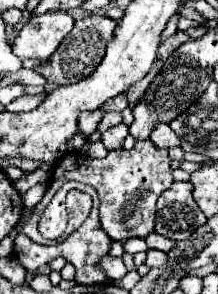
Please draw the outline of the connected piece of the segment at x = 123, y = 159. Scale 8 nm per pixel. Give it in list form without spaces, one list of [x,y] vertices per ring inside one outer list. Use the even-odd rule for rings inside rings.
[[[148,139],[136,141],[136,145],[130,151],[128,149],[108,151],[108,155],[104,159],[90,159],[90,157],[82,157],[76,151],[68,151],[54,165],[54,179],[49,184],[42,201],[30,209],[28,219],[22,219],[18,223],[18,233],[24,233],[26,237],[30,237],[32,241],[36,241],[40,245],[56,243],[56,241],[46,241],[38,233],[36,225],[56,191],[68,179],[82,181],[86,185],[96,187],[96,191],[100,191],[100,223],[102,223],[102,229],[108,233],[108,237],[114,241],[126,241],[128,237],[142,237],[142,239],[148,237],[150,231],[154,231],[156,199],[174,181],[172,171],[170,171],[168,151],[152,147],[152,143]]]

